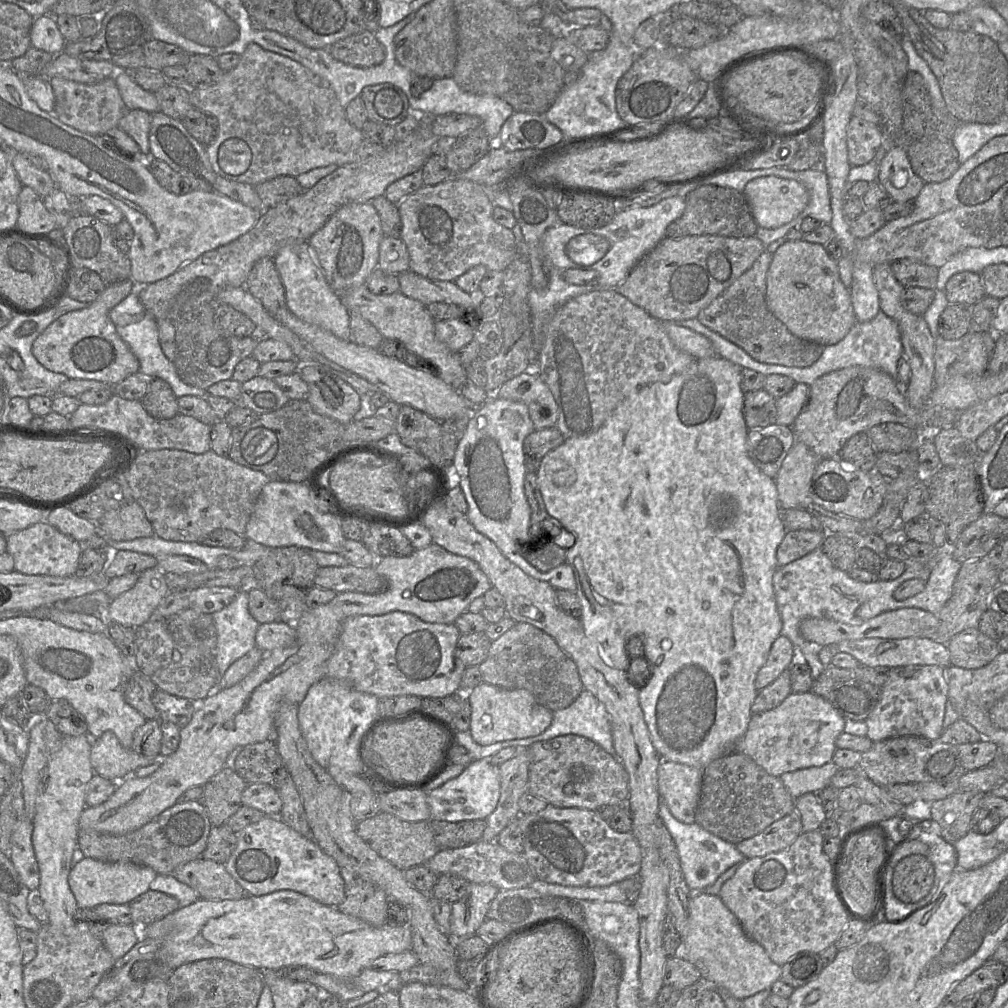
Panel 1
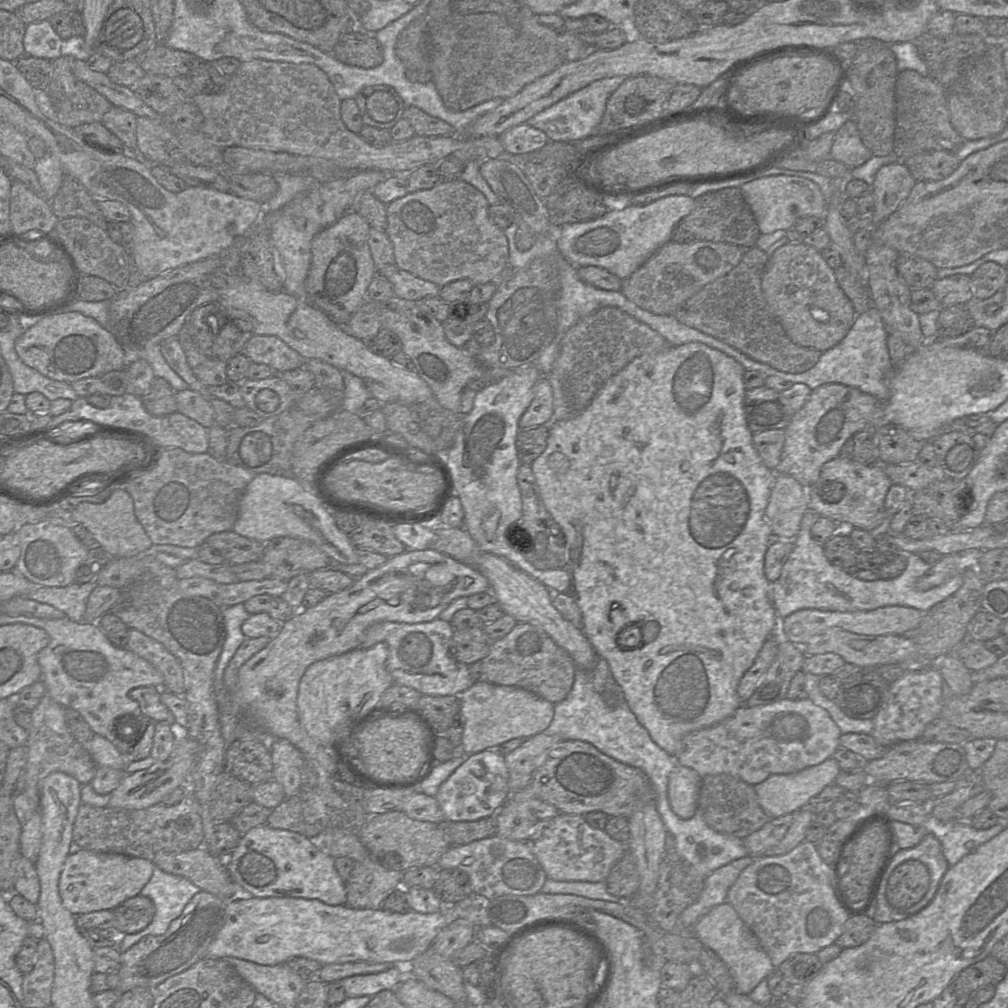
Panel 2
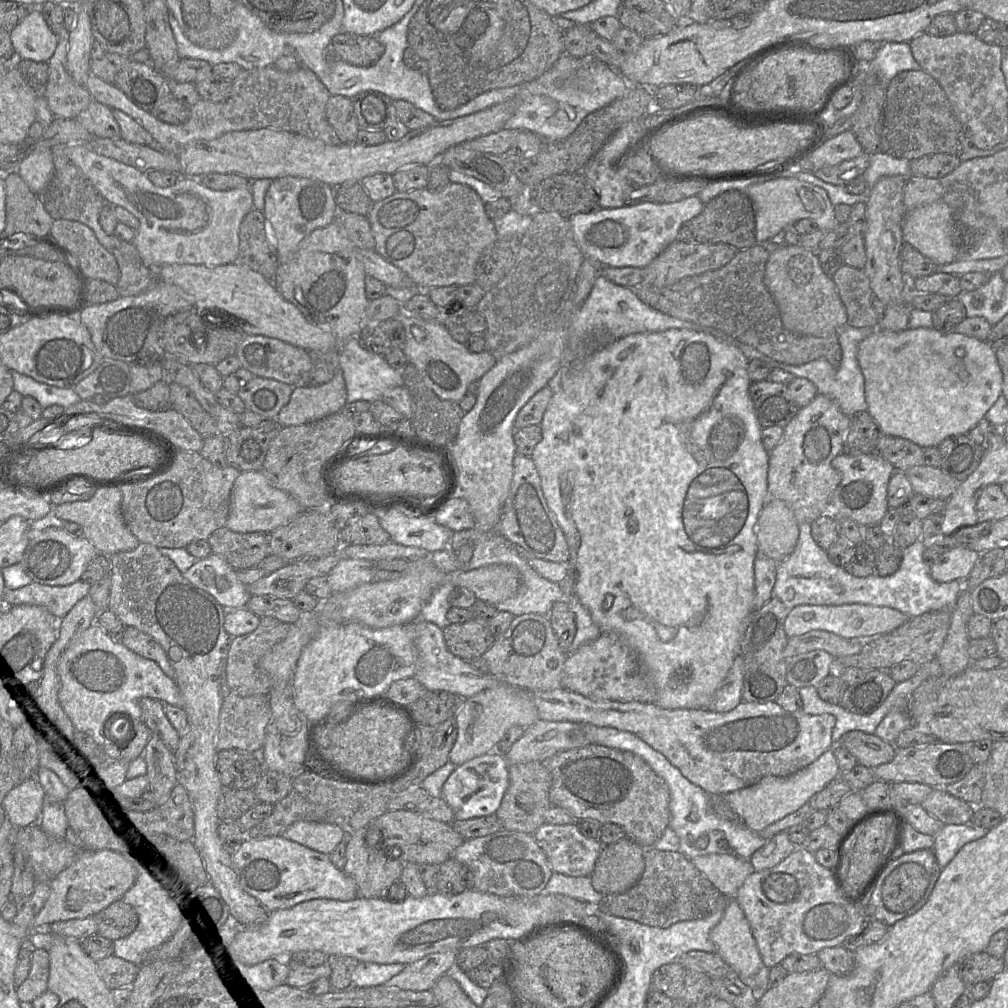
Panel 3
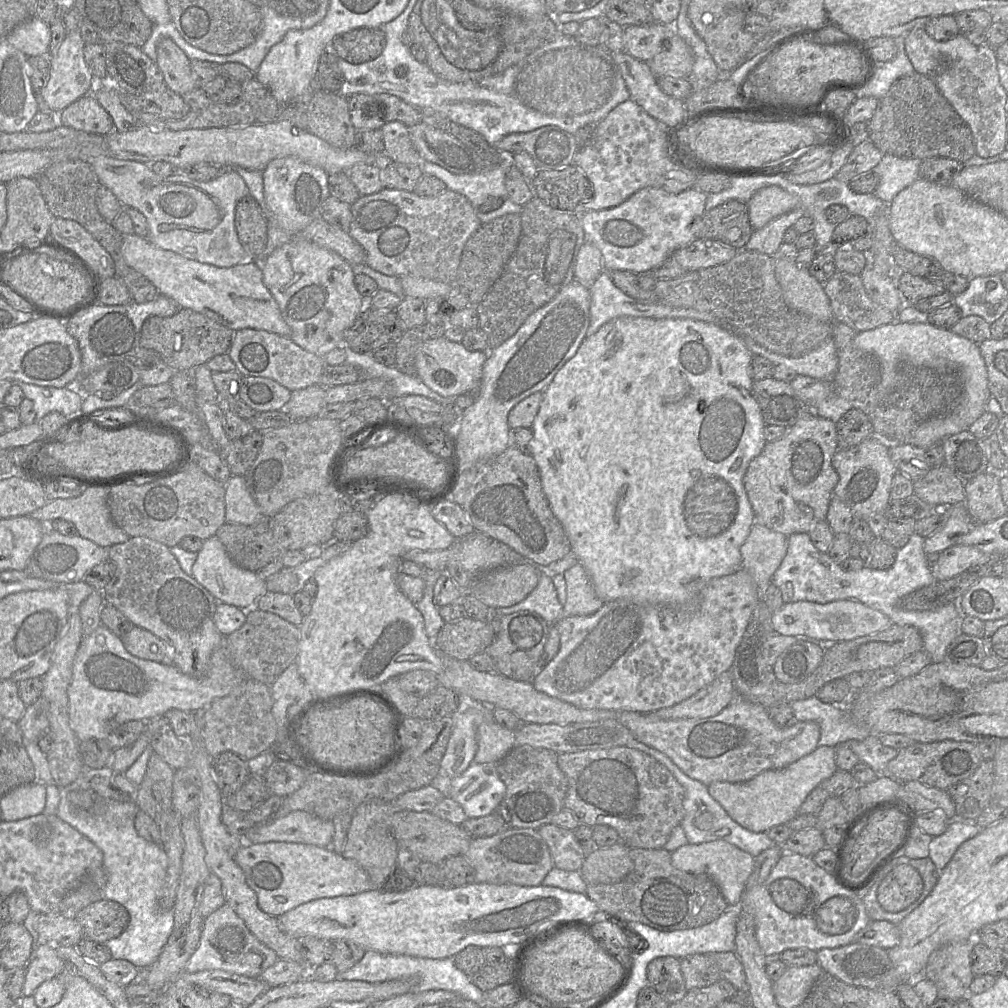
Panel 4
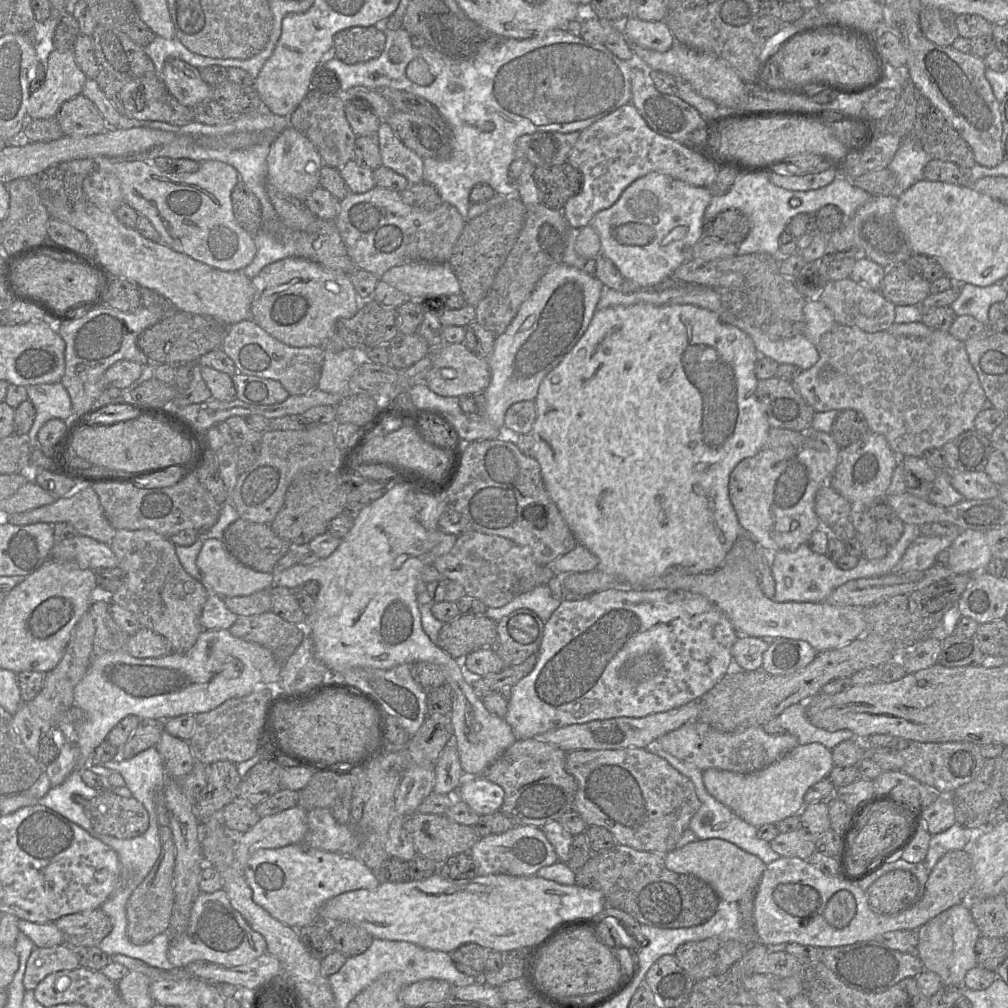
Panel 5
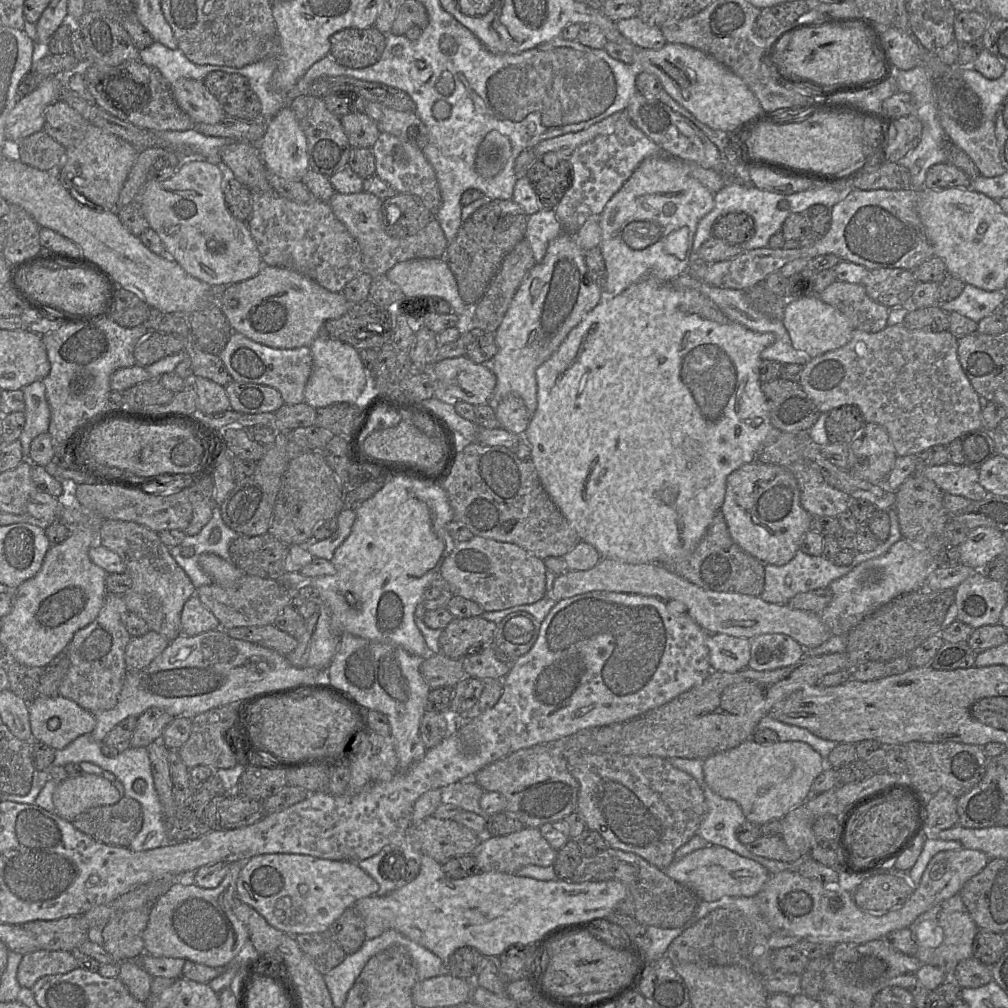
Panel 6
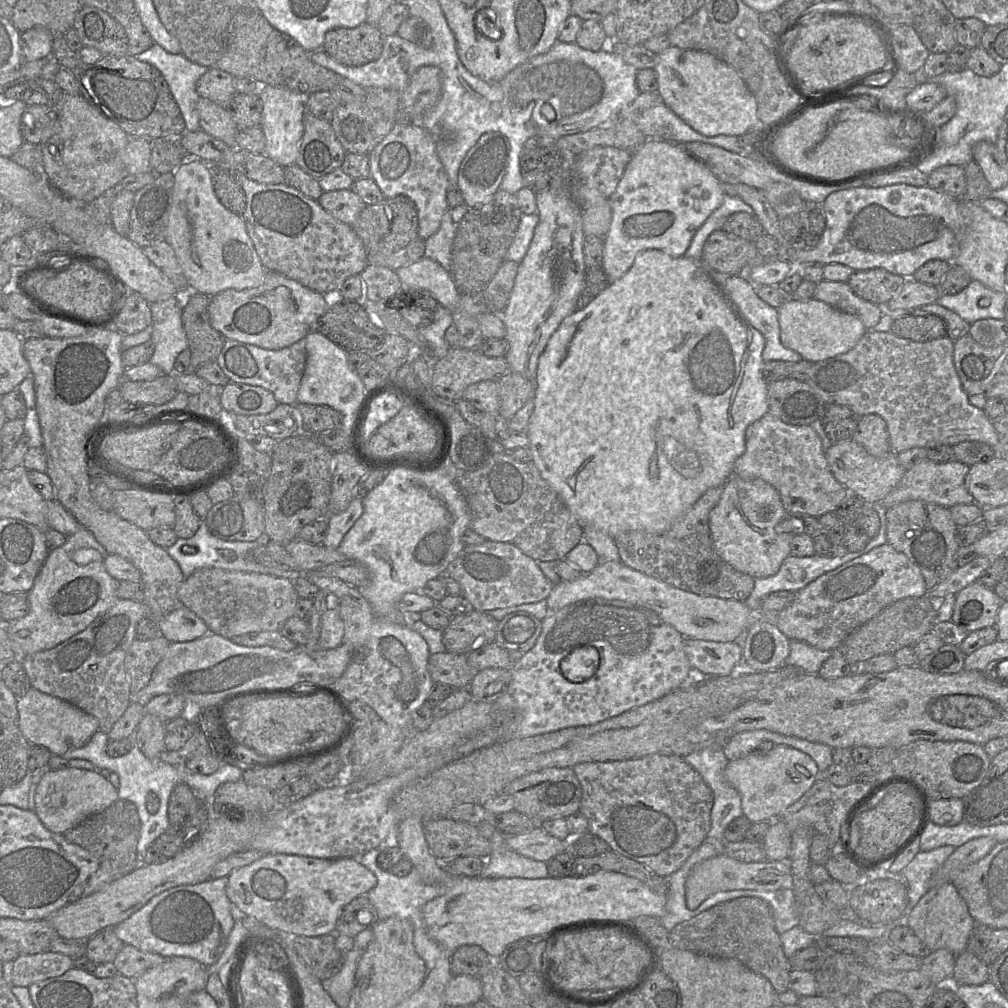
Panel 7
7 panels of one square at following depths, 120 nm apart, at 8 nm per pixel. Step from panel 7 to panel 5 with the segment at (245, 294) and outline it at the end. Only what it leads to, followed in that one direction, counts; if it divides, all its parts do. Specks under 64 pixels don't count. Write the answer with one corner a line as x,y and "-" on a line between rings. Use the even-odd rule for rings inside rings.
297,257
265,266
251,281
255,299
249,320
292,347
322,347
335,332
336,322
352,318
365,301
359,298
348,274

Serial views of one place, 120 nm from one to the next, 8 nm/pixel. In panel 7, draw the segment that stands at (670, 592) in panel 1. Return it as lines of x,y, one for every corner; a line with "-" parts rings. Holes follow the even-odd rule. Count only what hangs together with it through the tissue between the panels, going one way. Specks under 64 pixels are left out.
645,250
636,256
631,268
621,278
610,282
584,308
567,316
540,355
533,395
534,410
526,428
528,448
542,478
556,491
582,528
593,526
612,538
632,530
664,533
708,489
723,486
734,475
734,463
746,449
747,427
769,412
768,383
763,378
765,337
735,308
725,304
710,274
714,275
702,260
686,256
674,258
660,250

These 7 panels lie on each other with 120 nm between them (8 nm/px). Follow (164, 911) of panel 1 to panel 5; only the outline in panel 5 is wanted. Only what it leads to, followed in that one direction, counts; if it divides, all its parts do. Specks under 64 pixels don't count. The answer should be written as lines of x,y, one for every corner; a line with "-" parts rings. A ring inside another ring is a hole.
101,909
66,915
55,924
64,935
64,944
73,949
98,946
112,930
110,918

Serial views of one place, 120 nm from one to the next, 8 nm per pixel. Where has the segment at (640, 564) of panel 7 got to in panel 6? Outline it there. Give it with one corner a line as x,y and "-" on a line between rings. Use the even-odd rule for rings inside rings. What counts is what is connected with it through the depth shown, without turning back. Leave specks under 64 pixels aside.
717,512
695,549
684,558
661,565
690,583
709,591
759,596
764,588
765,565
743,551
731,538
721,512

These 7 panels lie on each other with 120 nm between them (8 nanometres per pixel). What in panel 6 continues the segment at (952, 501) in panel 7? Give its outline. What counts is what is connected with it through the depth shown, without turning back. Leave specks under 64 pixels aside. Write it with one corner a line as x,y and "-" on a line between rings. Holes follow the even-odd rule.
948,462
943,465
921,465
919,471
944,493
962,496
971,501
981,501
988,495
979,483
979,471
976,468

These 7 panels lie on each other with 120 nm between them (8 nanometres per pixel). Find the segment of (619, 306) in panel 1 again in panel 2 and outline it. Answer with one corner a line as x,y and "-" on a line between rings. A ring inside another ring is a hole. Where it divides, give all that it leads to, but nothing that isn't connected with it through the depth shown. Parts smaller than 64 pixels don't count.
604,307
571,326
560,342
560,352
547,375
553,391
554,412
548,423
578,416
600,388
635,358
671,346
658,332
616,307

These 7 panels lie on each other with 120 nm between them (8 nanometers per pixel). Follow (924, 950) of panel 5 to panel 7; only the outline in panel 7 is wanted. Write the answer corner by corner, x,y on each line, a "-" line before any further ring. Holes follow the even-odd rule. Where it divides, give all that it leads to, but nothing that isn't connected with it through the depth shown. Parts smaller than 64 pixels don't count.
950,882
929,889
905,916
904,922
920,939
928,952
947,949
955,956
966,950
969,936
977,925
968,911
966,902

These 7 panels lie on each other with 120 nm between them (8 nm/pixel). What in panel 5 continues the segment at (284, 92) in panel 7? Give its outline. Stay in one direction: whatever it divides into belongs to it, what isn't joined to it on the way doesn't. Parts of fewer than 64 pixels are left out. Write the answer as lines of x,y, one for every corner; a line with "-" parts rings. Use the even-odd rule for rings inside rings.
287,126
270,144
267,155
268,183
287,197
303,201
319,187
323,161
313,144
292,126

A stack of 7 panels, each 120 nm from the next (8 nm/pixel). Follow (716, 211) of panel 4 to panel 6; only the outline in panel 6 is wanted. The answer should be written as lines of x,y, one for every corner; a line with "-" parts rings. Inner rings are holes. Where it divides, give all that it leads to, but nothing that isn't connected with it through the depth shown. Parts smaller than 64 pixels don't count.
728,213
715,221
712,236
725,242
741,245
750,240
755,233
755,222
746,213

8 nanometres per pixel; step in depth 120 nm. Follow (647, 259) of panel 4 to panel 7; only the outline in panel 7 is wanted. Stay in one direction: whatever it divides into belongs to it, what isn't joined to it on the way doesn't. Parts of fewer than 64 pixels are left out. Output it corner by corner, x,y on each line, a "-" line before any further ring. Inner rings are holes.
648,139
642,146
640,146
635,152
626,166
626,169
617,185
615,192
609,198
609,204
612,210
612,220
609,231
604,238
604,250
602,269
610,282
614,282
621,278
633,265
634,260
638,254
645,250
660,250
670,255
671,257
678,258
684,256
688,250
690,243
698,231
698,229
704,224
706,219
720,207
724,199
724,194
720,187
720,181
716,175
700,160
694,158
685,149
683,144
675,141
666,141
661,139

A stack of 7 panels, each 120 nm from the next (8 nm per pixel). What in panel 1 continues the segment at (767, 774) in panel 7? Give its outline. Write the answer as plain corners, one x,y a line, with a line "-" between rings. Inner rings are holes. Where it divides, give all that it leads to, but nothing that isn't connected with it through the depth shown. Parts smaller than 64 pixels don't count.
830,761
822,766
812,766
786,772
779,777
790,795
797,799
805,793
818,793
829,786
831,778
838,769
838,766

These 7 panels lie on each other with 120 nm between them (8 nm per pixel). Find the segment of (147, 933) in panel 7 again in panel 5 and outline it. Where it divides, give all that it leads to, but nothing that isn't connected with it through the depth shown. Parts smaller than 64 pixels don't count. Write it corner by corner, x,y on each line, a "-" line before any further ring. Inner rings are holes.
299,806
260,818
251,829
238,836
235,858
244,869
256,851
301,843
307,830
307,811
-
226,892
200,893
193,903
187,928
183,935
172,938
167,958
174,969
184,969
194,961
210,962
225,967
247,964
267,953
263,936
250,928
234,910

